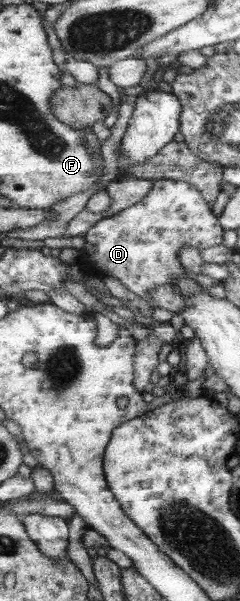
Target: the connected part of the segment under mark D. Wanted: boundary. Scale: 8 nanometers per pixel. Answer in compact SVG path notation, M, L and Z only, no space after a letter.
M174 179L154 181L152 190L138 204L112 217L104 217L85 233L86 243L81 249L81 255L88 253L86 262L78 262L82 266L95 266L94 272L99 277L114 277L132 293L147 301L149 306L158 308L159 304L151 297L152 291L158 287L172 285L174 280L187 278L185 266L180 260L180 253L186 247L208 249L222 245L224 228L220 226L218 216L214 216L205 196L189 182L176 182Z

